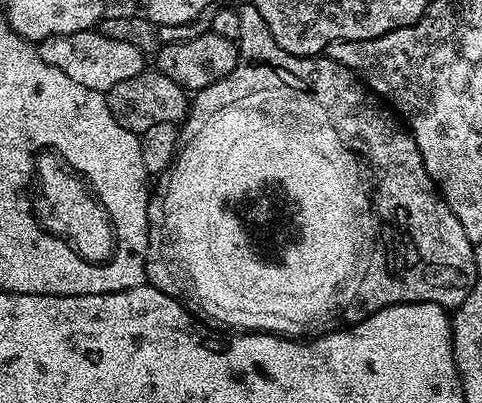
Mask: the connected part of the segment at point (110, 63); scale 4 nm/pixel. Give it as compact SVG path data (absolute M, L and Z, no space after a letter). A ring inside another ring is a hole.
M99 30L75 32L69 36L51 36L39 41L40 57L42 62L50 62L52 69L62 70L62 74L79 82L81 86L90 86L90 90L98 90L107 94L118 82L126 82L126 78L134 78L138 73L145 71L145 53L138 50L138 46L130 46L130 42L118 42L114 38L106 38Z

